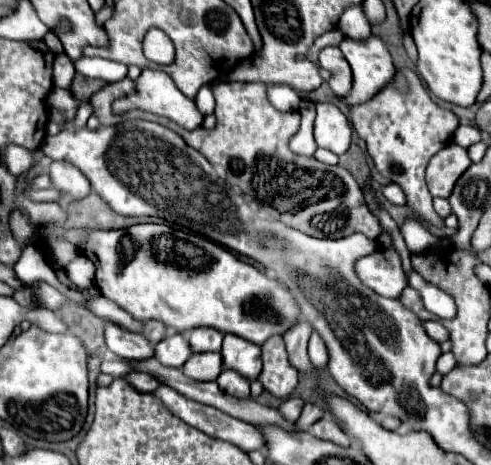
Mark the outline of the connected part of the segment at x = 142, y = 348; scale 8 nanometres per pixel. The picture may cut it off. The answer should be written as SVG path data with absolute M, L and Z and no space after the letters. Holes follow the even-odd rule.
M105 324L105 342L107 348L123 360L139 362L155 356L155 344L137 332L127 332L115 324ZM107 338L121 338L119 342L107 342Z

